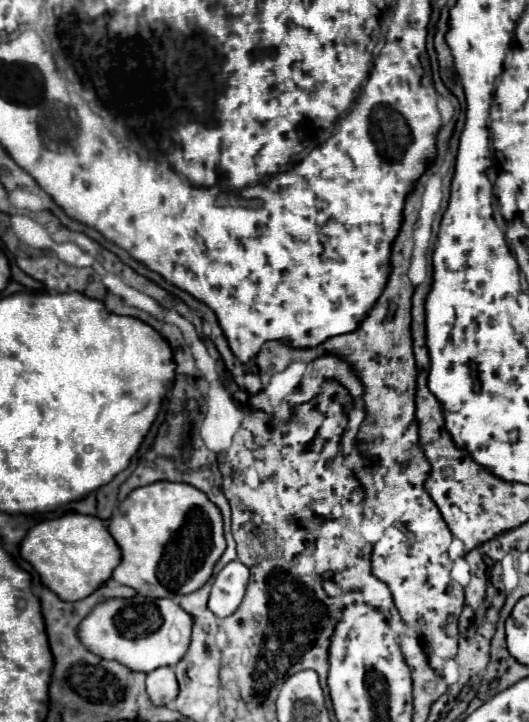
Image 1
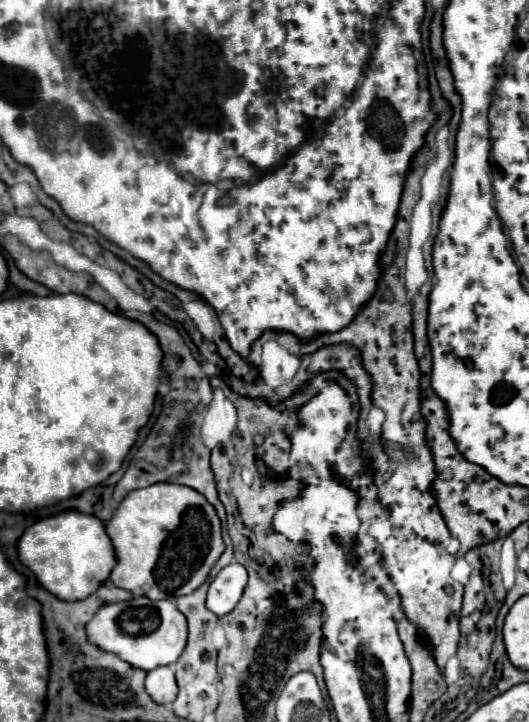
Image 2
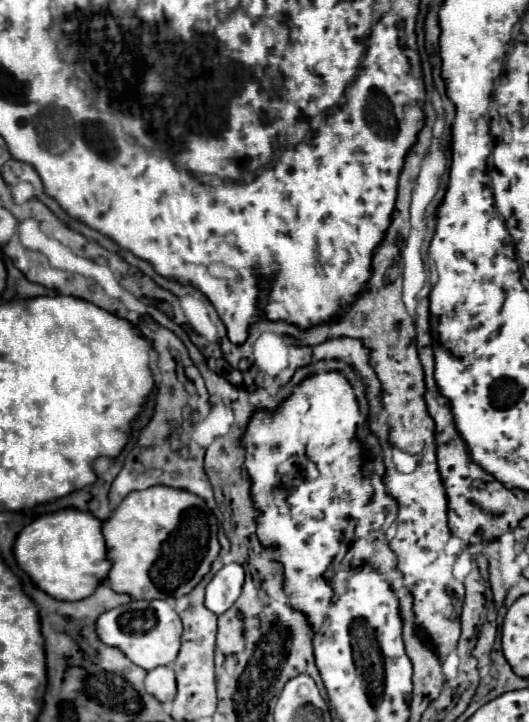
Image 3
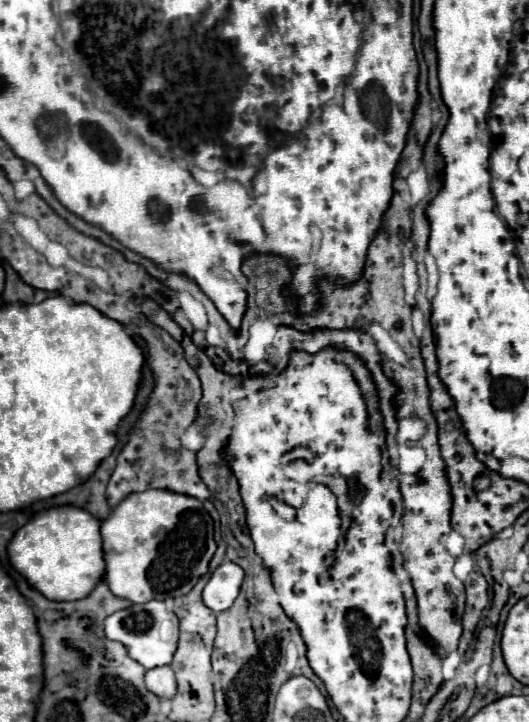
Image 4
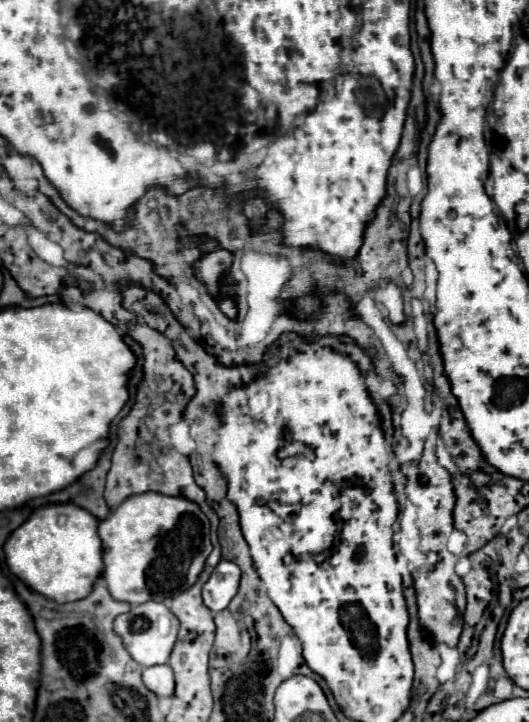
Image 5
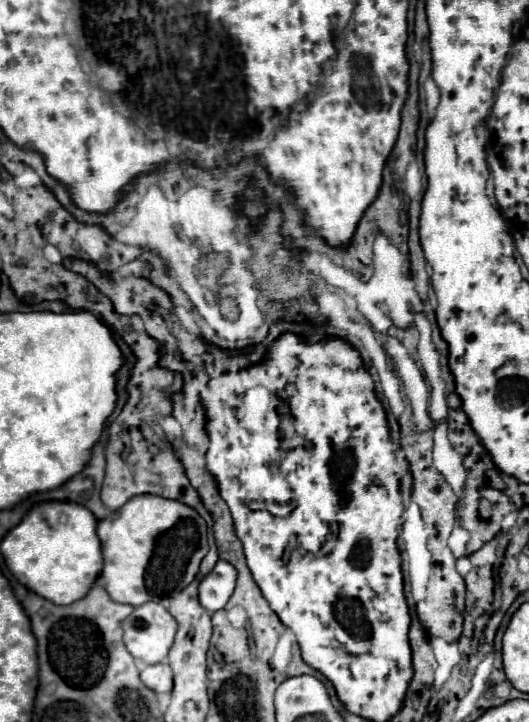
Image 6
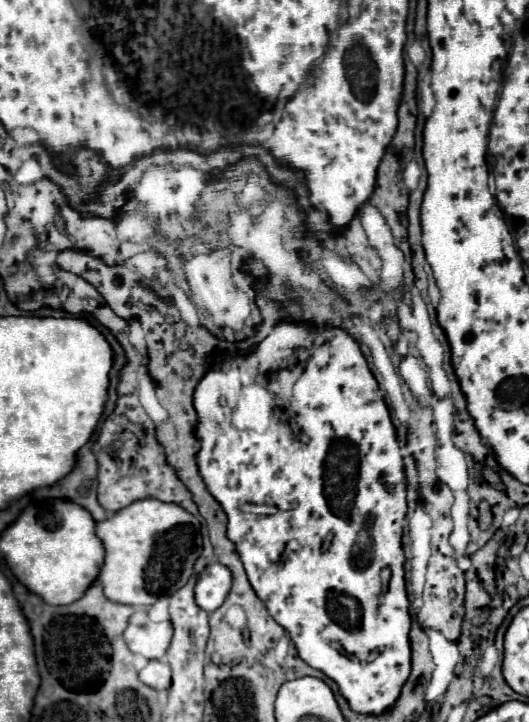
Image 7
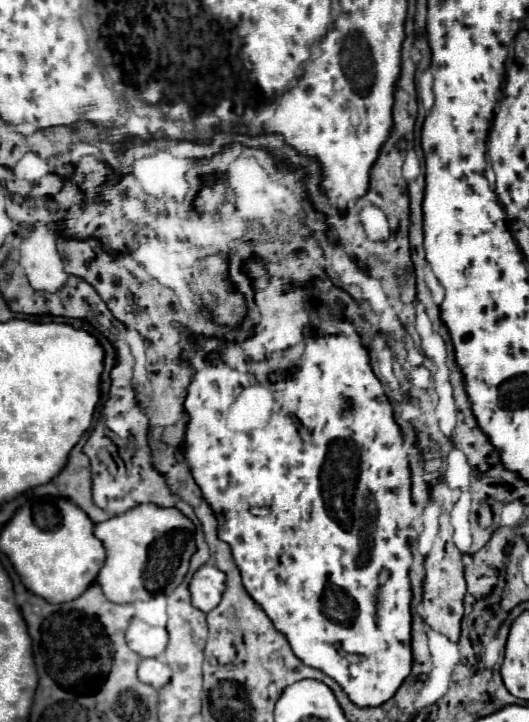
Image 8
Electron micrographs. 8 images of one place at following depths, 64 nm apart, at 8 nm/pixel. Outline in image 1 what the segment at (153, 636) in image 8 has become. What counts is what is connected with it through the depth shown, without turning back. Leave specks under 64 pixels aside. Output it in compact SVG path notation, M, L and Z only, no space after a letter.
M148 596L112 598L96 604L96 608L80 622L78 638L96 656L116 660L134 672L152 672L160 666L178 664L190 644L192 616L174 600L154 600Z

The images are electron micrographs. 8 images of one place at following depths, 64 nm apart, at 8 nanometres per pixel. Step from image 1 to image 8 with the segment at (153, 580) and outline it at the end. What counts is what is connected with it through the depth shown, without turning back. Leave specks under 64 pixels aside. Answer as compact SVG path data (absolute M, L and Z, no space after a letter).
M138 504L128 512L96 524L94 534L106 548L106 562L96 578L110 602L126 604L150 600L154 594L168 594L188 574L190 558L196 552L194 522L176 508Z

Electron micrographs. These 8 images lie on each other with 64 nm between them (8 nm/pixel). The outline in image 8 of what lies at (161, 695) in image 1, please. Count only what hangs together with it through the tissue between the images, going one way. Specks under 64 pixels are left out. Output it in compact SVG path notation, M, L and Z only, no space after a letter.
M146 658L138 668L138 678L144 684L150 684L156 690L160 690L170 680L170 668L168 668L168 664L164 664L158 658Z

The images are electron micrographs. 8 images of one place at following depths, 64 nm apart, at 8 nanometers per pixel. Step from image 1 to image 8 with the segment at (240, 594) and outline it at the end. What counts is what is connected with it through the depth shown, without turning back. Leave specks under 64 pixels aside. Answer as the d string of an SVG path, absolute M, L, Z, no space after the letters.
M204 564L190 582L190 592L192 592L192 604L202 610L210 612L220 604L222 592L224 592L226 576L216 568L214 564Z

